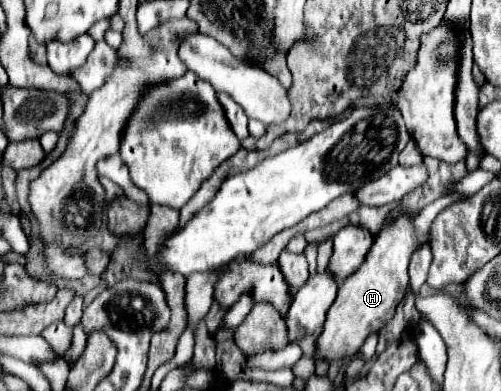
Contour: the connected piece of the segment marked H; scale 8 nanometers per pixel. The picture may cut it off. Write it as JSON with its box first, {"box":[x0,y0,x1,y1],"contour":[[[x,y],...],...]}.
{"box":[315,215,429,361],"contour":[[[403,215],[393,219],[387,227],[383,227],[377,233],[361,267],[339,285],[337,299],[327,311],[323,331],[315,341],[315,359],[331,361],[355,355],[365,343],[367,335],[379,331],[395,315],[395,307],[405,297],[405,289],[409,285],[407,267],[411,253],[419,245],[429,241],[427,235],[421,237],[415,233],[411,221],[413,221],[411,217]]]}

